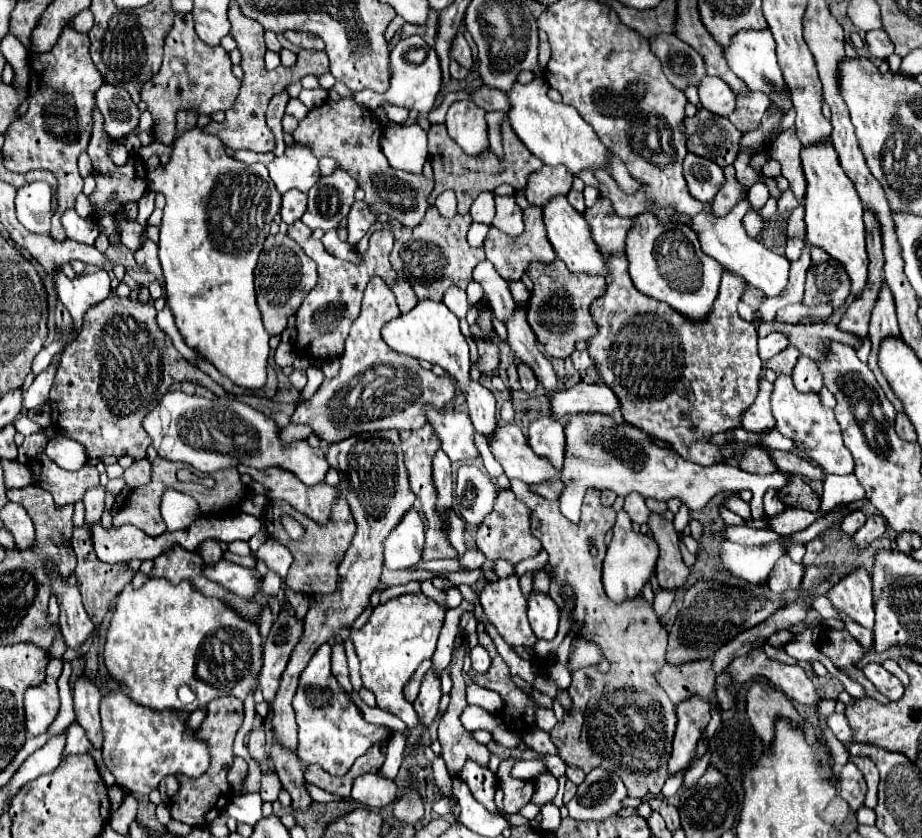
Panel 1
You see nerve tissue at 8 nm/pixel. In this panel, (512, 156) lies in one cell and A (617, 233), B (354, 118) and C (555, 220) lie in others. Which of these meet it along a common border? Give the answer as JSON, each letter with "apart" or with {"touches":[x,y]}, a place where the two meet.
{"A":"apart","B":{"touches":[431,192]},"C":"apart"}

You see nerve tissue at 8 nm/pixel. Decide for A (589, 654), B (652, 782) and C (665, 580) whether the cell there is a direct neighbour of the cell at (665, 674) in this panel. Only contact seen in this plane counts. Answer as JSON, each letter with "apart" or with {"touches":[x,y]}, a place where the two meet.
{"A":"apart","B":{"touches":[660,685]},"C":"apart"}

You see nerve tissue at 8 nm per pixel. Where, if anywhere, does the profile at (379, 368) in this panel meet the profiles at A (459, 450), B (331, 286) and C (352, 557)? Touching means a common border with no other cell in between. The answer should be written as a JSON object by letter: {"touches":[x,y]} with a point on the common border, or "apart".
{"A":{"touches":[431,404]},"B":{"touches":[361,305]},"C":{"touches":[362,433]}}

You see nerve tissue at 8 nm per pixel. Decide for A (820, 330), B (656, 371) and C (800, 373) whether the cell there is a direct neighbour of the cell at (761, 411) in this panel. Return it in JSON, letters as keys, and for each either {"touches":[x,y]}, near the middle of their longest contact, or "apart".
{"A":"apart","B":{"touches":[752,401]},"C":"apart"}

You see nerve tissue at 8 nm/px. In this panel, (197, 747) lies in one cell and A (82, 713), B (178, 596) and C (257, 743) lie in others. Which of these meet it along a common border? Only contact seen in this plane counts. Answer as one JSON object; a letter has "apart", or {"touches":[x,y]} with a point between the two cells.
{"A":{"touches":[100,722]},"B":{"touches":[147,706]},"C":"apart"}

